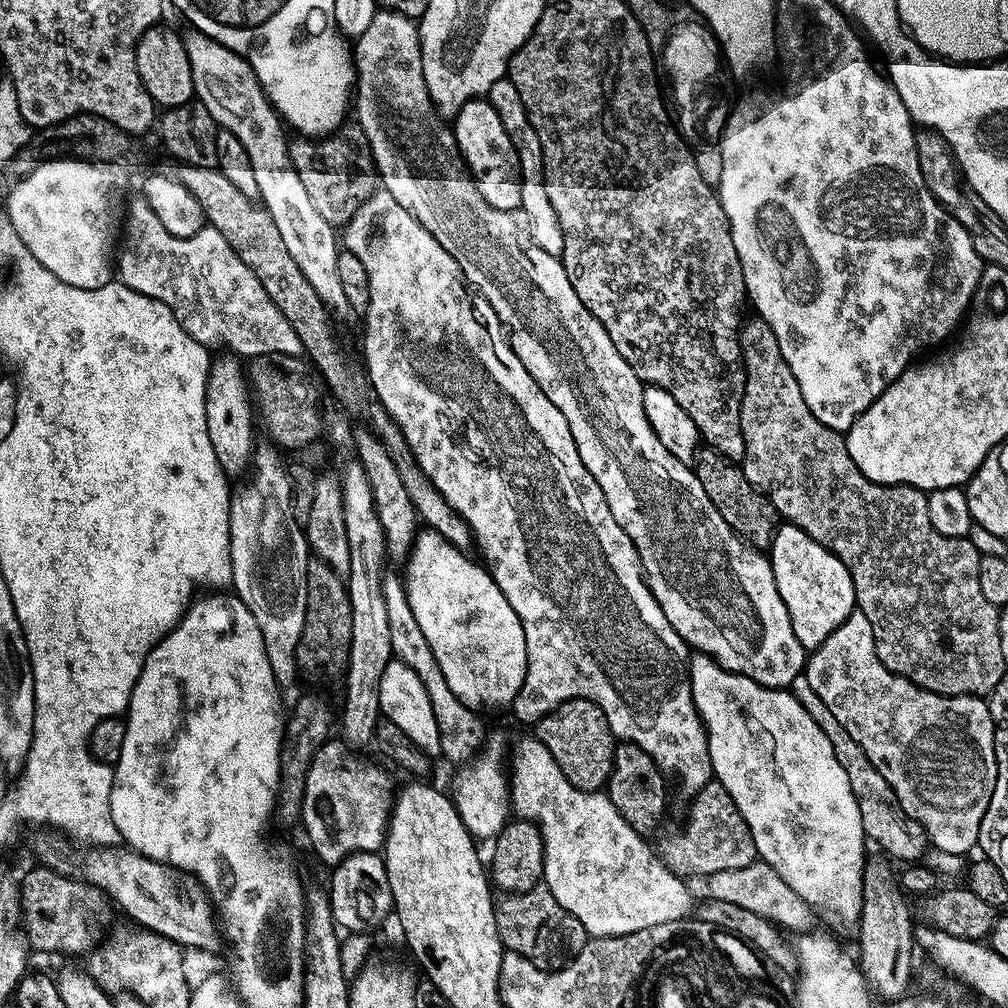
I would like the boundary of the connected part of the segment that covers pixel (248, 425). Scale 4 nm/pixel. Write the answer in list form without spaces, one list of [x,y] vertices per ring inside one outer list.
[[[220,354],[211,361],[206,386],[206,434],[210,434],[210,446],[214,446],[214,458],[224,468],[225,476],[243,477],[249,471],[254,439],[254,406],[250,401],[250,389],[246,383],[246,372],[241,361],[232,354]]]

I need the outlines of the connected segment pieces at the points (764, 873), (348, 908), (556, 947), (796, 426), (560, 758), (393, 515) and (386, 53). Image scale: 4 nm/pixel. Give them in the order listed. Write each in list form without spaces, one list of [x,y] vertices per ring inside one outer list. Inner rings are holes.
[[[757,862],[750,866],[742,866],[738,870],[722,870],[713,876],[707,877],[707,895],[713,900],[731,902],[733,906],[742,906],[745,910],[754,910],[762,918],[770,923],[779,926],[781,929],[793,928],[793,933],[803,934],[813,927],[812,916],[814,909],[807,904],[778,874],[766,863]]]
[[[356,852],[335,865],[333,872],[328,893],[332,917],[341,929],[348,932],[370,932],[391,915],[395,904],[388,871],[385,870],[383,857],[379,853]]]
[[[545,886],[520,895],[501,895],[495,905],[496,929],[500,935],[500,943],[507,951],[522,954],[522,958],[534,962],[534,966],[545,970],[563,968],[583,948],[588,947],[590,937],[582,923],[564,910]]]
[[[759,318],[745,319],[740,325],[740,359],[744,366],[744,397],[740,403],[740,433],[744,439],[744,458],[742,467],[744,477],[768,497],[768,501],[775,506],[777,513],[787,523],[801,528],[814,542],[828,548],[844,563],[850,578],[854,582],[856,591],[856,608],[870,618],[872,637],[875,638],[875,648],[879,661],[892,673],[907,678],[912,684],[928,692],[938,693],[940,696],[979,696],[986,698],[998,686],[1000,679],[1006,675],[1006,661],[1002,658],[1002,642],[1000,641],[1000,612],[986,597],[982,595],[982,586],[978,586],[978,562],[981,554],[968,536],[947,536],[938,534],[930,522],[928,498],[919,488],[912,488],[908,484],[876,484],[866,478],[854,466],[848,453],[848,441],[830,426],[818,422],[812,416],[810,406],[800,393],[798,382],[790,370],[790,366],[782,358],[782,350],[778,350],[778,338],[774,338],[774,330],[764,320]]]
[[[563,700],[542,719],[535,721],[535,739],[550,750],[558,770],[570,778],[578,790],[599,792],[607,785],[612,769],[612,759],[616,753],[617,741],[606,722],[606,714],[592,700]]]
[[[359,427],[352,432],[352,440],[356,443],[355,459],[370,482],[370,494],[374,498],[378,522],[382,526],[387,559],[400,566],[407,561],[412,552],[413,541],[417,537],[416,507],[410,502],[410,494],[406,494],[406,486],[402,486],[402,478],[398,478],[398,468],[394,466],[394,462],[390,462],[390,454],[386,454],[386,446],[382,446],[382,442],[372,433],[371,428]]]
[[[380,10],[373,15],[370,26],[366,26],[366,30],[362,35],[355,37],[354,112],[355,108],[355,123],[359,124],[366,134],[375,175],[378,177],[379,183],[380,180],[384,183],[381,184],[383,191],[389,192],[394,198],[394,202],[398,202],[398,206],[402,206],[407,210],[435,238],[438,246],[442,246],[442,250],[446,250],[446,254],[450,254],[450,258],[454,258],[454,262],[458,262],[465,281],[474,289],[475,295],[489,304],[494,310],[494,314],[499,318],[501,325],[506,329],[508,344],[514,350],[514,354],[518,354],[522,366],[526,366],[530,378],[534,378],[534,382],[538,382],[540,392],[546,394],[546,398],[550,398],[550,402],[554,402],[554,406],[558,406],[558,410],[562,410],[562,418],[566,418],[566,426],[570,426],[570,434],[578,446],[578,454],[582,458],[586,470],[590,470],[594,482],[598,482],[606,502],[610,506],[610,514],[614,514],[618,526],[622,526],[622,530],[628,535],[630,542],[634,542],[634,546],[638,550],[640,565],[644,568],[644,578],[648,581],[648,588],[654,594],[658,606],[662,606],[662,614],[666,614],[666,622],[670,622],[670,626],[674,626],[674,630],[684,640],[684,643],[688,645],[689,649],[712,657],[727,672],[736,672],[739,676],[750,678],[754,682],[761,684],[763,688],[784,690],[789,686],[795,685],[796,679],[801,676],[806,668],[806,650],[798,642],[798,638],[794,638],[794,630],[790,626],[790,614],[786,610],[786,606],[778,594],[778,586],[774,582],[774,570],[772,569],[771,559],[761,549],[754,548],[751,544],[741,540],[737,536],[736,531],[730,526],[726,526],[722,514],[718,514],[718,510],[714,510],[714,502],[710,502],[710,498],[706,498],[706,490],[702,490],[702,482],[698,482],[695,471],[689,465],[678,462],[678,458],[674,458],[674,454],[670,454],[670,450],[666,450],[666,446],[662,446],[662,442],[658,442],[658,438],[646,418],[646,410],[642,406],[642,394],[644,393],[645,385],[638,378],[638,374],[634,374],[634,370],[626,362],[626,358],[622,358],[622,354],[618,354],[618,350],[614,346],[614,342],[610,342],[610,334],[606,334],[602,322],[598,322],[598,318],[594,318],[594,314],[590,314],[590,310],[586,310],[586,306],[582,306],[578,294],[574,294],[574,286],[570,286],[570,278],[566,274],[563,263],[557,257],[546,254],[546,250],[542,250],[536,245],[534,238],[530,238],[528,212],[524,210],[502,212],[497,208],[491,208],[489,212],[486,212],[486,206],[482,206],[482,220],[478,220],[478,204],[481,204],[481,202],[478,202],[477,199],[466,210],[462,210],[462,214],[456,218],[456,222],[450,226],[450,230],[446,230],[440,224],[440,220],[436,218],[438,214],[436,214],[436,210],[430,204],[432,192],[430,192],[426,180],[410,166],[412,162],[418,160],[418,156],[424,156],[424,150],[422,150],[422,144],[420,144],[422,140],[418,140],[418,136],[432,133],[422,132],[418,128],[418,126],[422,126],[422,122],[420,122],[422,114],[431,111],[432,104],[428,98],[428,91],[426,90],[424,75],[422,74],[420,29],[417,21],[408,19],[407,16],[402,15],[400,12]]]

